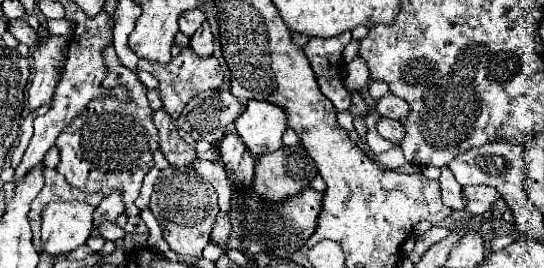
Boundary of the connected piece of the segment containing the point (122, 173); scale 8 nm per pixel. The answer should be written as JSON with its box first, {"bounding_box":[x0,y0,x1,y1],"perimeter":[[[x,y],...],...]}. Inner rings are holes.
{"bounding_box":[56,42,158,216],"perimeter":[[[113,42],[104,49],[103,55],[109,71],[102,81],[102,86],[106,89],[124,86],[130,94],[130,100],[120,102],[112,96],[90,100],[90,104],[86,104],[86,108],[78,114],[78,118],[56,138],[56,148],[60,150],[60,164],[56,170],[68,180],[70,186],[80,190],[102,192],[104,196],[108,196],[114,188],[120,188],[128,216],[138,216],[140,210],[134,206],[134,200],[140,194],[144,176],[154,166],[152,154],[158,150],[158,130],[152,122],[154,112],[146,100],[146,86],[138,80],[138,76],[132,70],[121,64],[120,60],[112,61],[112,58],[118,57]],[[82,128],[84,128],[84,148],[82,148]],[[122,132],[128,132],[130,136],[124,138]]]}

